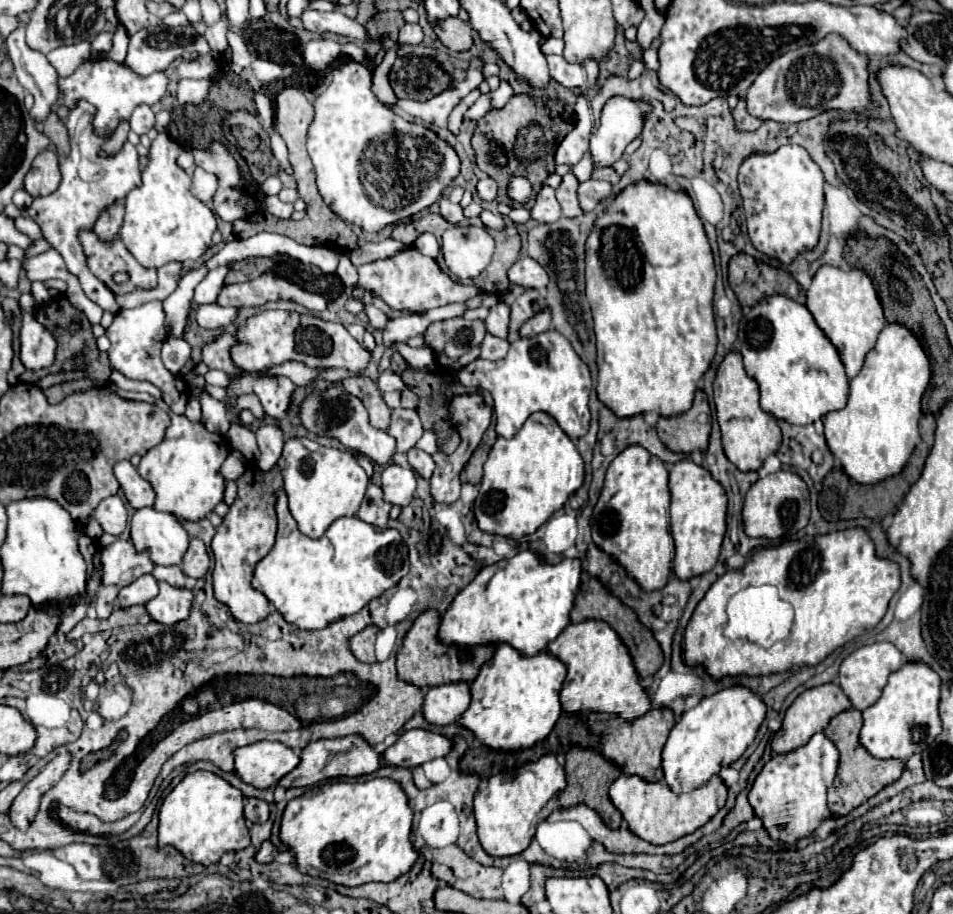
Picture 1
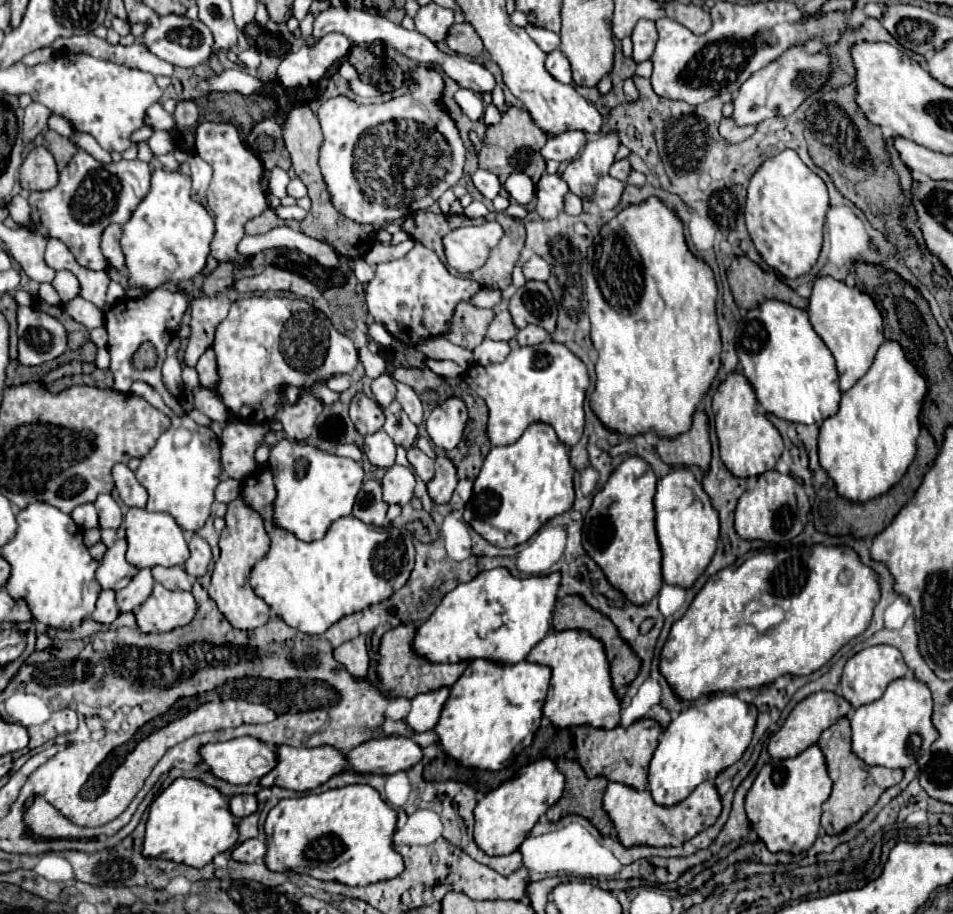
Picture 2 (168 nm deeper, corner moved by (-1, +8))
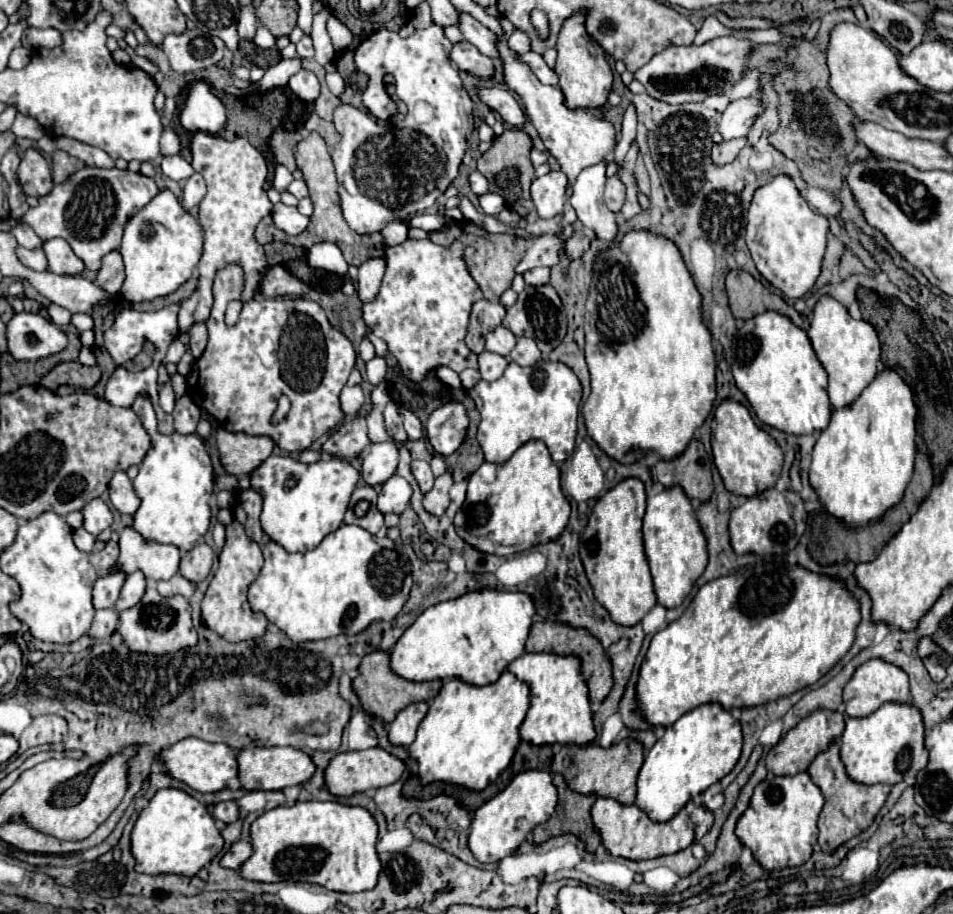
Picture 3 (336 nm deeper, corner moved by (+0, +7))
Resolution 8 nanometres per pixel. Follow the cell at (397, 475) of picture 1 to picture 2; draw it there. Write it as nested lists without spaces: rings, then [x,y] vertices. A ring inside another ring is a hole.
[[[392,465],[384,479],[382,479],[382,489],[384,489],[384,501],[386,503],[398,503],[398,505],[406,505],[412,499],[414,493],[414,485],[416,485],[416,477],[412,473],[412,469],[402,467],[402,465]]]

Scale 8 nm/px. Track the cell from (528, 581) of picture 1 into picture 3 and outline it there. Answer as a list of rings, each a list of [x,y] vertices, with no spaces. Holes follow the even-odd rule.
[[[483,590],[469,592],[461,598],[439,602],[427,608],[397,640],[391,650],[391,670],[403,680],[411,682],[429,682],[429,680],[447,680],[457,676],[457,680],[473,686],[493,684],[509,662],[523,654],[523,642],[527,640],[531,618],[535,608],[531,606],[531,598],[521,592],[501,592],[501,590]]]

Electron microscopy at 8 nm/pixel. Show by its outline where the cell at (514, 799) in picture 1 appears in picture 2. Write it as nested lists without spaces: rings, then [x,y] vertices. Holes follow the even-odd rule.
[[[540,759],[518,771],[518,775],[510,781],[504,781],[500,787],[486,793],[476,809],[474,809],[474,841],[486,855],[508,855],[514,853],[522,841],[528,837],[540,815],[546,811],[562,795],[564,775],[558,771],[554,761]]]

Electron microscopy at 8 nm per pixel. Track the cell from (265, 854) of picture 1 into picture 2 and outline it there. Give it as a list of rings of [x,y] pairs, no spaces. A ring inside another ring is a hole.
[[[248,839],[232,851],[232,859],[240,863],[254,863],[256,859],[264,859],[266,843],[260,839]]]

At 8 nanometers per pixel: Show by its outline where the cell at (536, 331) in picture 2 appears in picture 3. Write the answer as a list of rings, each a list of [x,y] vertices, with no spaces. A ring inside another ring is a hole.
[[[519,338],[515,350],[509,356],[519,366],[533,366],[535,362],[541,360],[541,352],[535,346],[535,340],[531,340],[531,338]]]

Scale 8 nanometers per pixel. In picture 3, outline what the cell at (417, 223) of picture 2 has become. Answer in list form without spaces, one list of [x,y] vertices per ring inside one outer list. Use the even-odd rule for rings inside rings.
[[[453,222],[451,226],[431,232],[429,238],[443,246],[449,246],[453,240],[463,242],[465,262],[469,266],[469,272],[489,302],[497,302],[499,296],[511,286],[513,276],[515,276],[515,266],[521,262],[521,258],[525,256],[525,250],[527,250],[527,242],[523,238],[511,238],[505,234],[485,234],[485,230],[475,226],[473,222]]]

